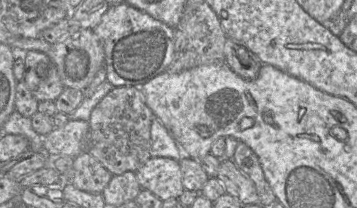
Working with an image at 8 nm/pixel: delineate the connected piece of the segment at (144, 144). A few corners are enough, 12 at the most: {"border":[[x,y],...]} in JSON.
{"border":[[114,87],[86,151],[112,175],[150,158],[155,118],[139,87]]}

